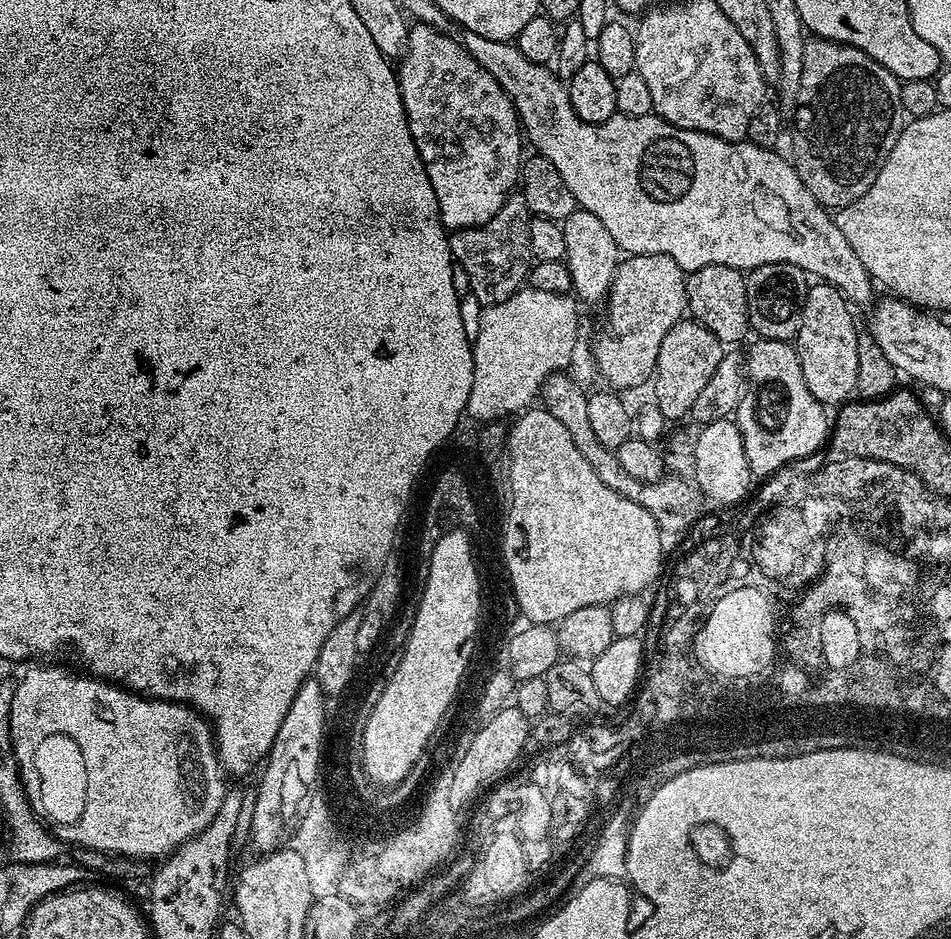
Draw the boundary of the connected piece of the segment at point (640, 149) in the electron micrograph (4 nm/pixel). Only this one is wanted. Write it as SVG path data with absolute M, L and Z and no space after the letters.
M459 26L453 27L450 34L476 59L478 66L482 66L500 83L502 90L506 90L506 94L512 99L512 104L516 107L516 113L520 115L520 126L527 143L529 140L536 147L533 149L539 155L545 156L550 162L554 162L554 170L558 170L558 174L562 174L562 182L566 182L566 186L570 186L570 194L574 194L577 205L586 209L590 214L594 214L594 218L598 218L598 222L602 222L602 226L606 226L606 231L609 232L610 238L614 238L616 247L620 249L621 253L628 256L666 254L670 258L674 258L674 262L678 262L678 266L685 274L702 270L702 266L730 266L741 270L751 270L767 264L793 264L801 268L809 277L837 288L849 305L857 306L856 304L868 303L871 305L873 303L874 281L872 275L868 273L866 266L862 266L862 261L858 258L858 254L854 254L850 242L846 242L846 234L842 234L842 230L836 225L833 213L820 205L814 198L814 194L810 194L810 190L806 190L802 178L798 178L795 164L792 163L791 159L784 157L783 160L778 154L779 151L750 144L747 139L723 140L712 133L680 129L655 114L651 116L621 116L617 114L606 118L606 122L601 124L582 122L582 118L578 118L578 114L574 114L574 106L570 106L565 81L561 80L551 67L530 62L530 58L526 58L526 54L522 54L522 50L518 50L515 43L512 42L482 38L473 32L465 32Z

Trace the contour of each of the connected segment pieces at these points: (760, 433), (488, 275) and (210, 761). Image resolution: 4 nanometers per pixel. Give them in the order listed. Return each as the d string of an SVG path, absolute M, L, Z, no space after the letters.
M787 340L755 341L757 344L746 352L746 387L736 407L734 419L742 434L742 446L746 446L746 462L750 462L753 477L771 477L780 468L785 468L807 456L815 457L820 447L825 447L830 436L830 420L825 405L820 404L810 394L810 386L806 386L806 378L802 378L802 366L798 362L795 347Z
M513 194L490 222L473 228L458 228L449 235L448 245L455 267L463 283L465 280L472 286L472 296L480 306L510 298L527 281L533 259L530 250L530 222L533 219L524 199Z
M36 662L24 672L18 679L19 692L16 695L16 703L13 709L13 731L16 737L16 747L19 749L20 760L24 760L24 773L28 775L28 788L32 788L32 797L36 799L36 808L40 808L40 812L44 812L44 816L48 816L48 821L56 827L56 831L60 832L61 836L68 836L71 840L81 840L85 843L85 849L91 851L104 851L111 853L113 856L129 857L135 861L149 862L148 860L156 860L168 858L176 852L177 849L187 845L190 840L199 835L200 832L206 830L214 821L214 816L218 814L219 807L222 806L224 796L230 791L229 785L224 785L226 773L223 764L220 763L220 756L216 753L216 737L214 729L207 716L201 716L195 708L187 704L177 704L175 700L153 700L149 697L139 695L134 692L129 692L127 688L121 688L119 684L109 682L104 678L97 678L91 674L83 674L79 676L76 672L71 672L68 668L63 668L60 664L48 664L44 662Z

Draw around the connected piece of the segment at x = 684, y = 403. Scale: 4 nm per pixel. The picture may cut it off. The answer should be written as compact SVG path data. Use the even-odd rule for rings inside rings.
M691 318L680 319L662 338L662 350L658 350L658 362L654 373L656 396L654 403L662 410L665 421L680 420L687 417L694 406L694 398L702 394L706 382L714 378L714 370L718 370L718 362L722 362L726 348L706 326Z

